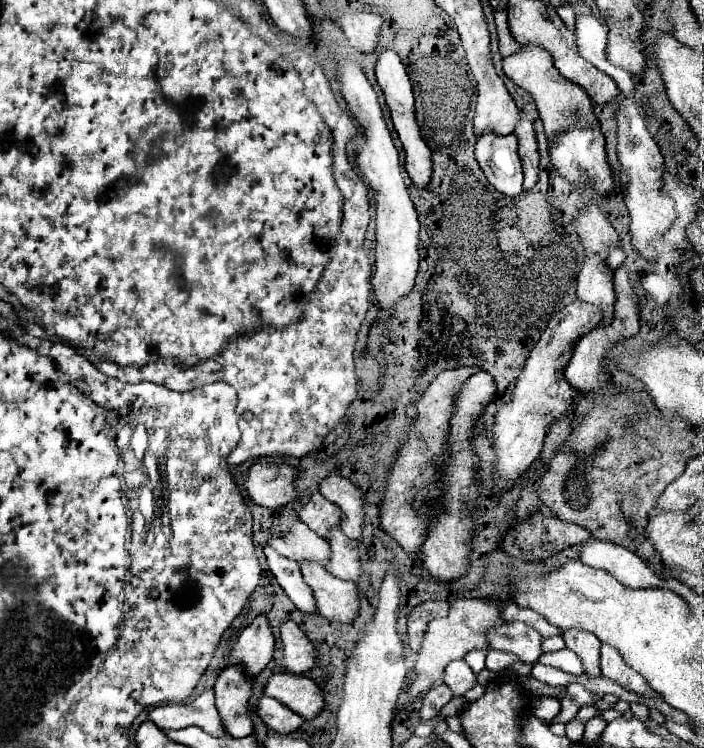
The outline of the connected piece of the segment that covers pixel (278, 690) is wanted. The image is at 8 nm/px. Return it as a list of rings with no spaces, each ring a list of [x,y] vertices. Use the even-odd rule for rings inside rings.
[[[273,674],[263,688],[263,696],[283,702],[289,710],[297,712],[305,720],[315,718],[323,708],[321,690],[305,676]]]

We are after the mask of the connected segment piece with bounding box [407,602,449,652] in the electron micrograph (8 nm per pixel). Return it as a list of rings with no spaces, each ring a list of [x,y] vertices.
[[[423,602],[415,606],[409,616],[407,616],[407,636],[409,636],[409,646],[413,652],[419,650],[421,636],[427,628],[427,622],[437,618],[437,616],[447,616],[449,604],[447,602]]]

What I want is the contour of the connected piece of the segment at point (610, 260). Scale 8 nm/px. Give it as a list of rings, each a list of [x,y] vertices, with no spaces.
[[[615,246],[615,248],[611,248],[611,250],[609,250],[609,256],[607,256],[607,260],[605,260],[605,262],[607,262],[607,266],[609,266],[609,268],[613,268],[613,270],[615,270],[615,268],[619,268],[619,266],[625,262],[625,258],[627,258],[625,250],[623,250],[621,246]]]

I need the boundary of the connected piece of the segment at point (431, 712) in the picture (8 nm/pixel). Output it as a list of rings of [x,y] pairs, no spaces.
[[[445,684],[429,690],[429,692],[425,694],[425,698],[423,698],[421,718],[423,718],[423,720],[435,718],[435,716],[441,712],[441,708],[443,708],[451,698],[453,698],[453,692],[451,692],[449,686],[445,686]]]

